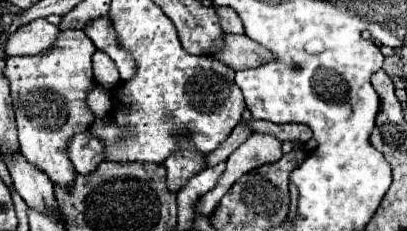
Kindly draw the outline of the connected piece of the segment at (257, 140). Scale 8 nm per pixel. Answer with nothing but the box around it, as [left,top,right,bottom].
[197,133,281,215]

